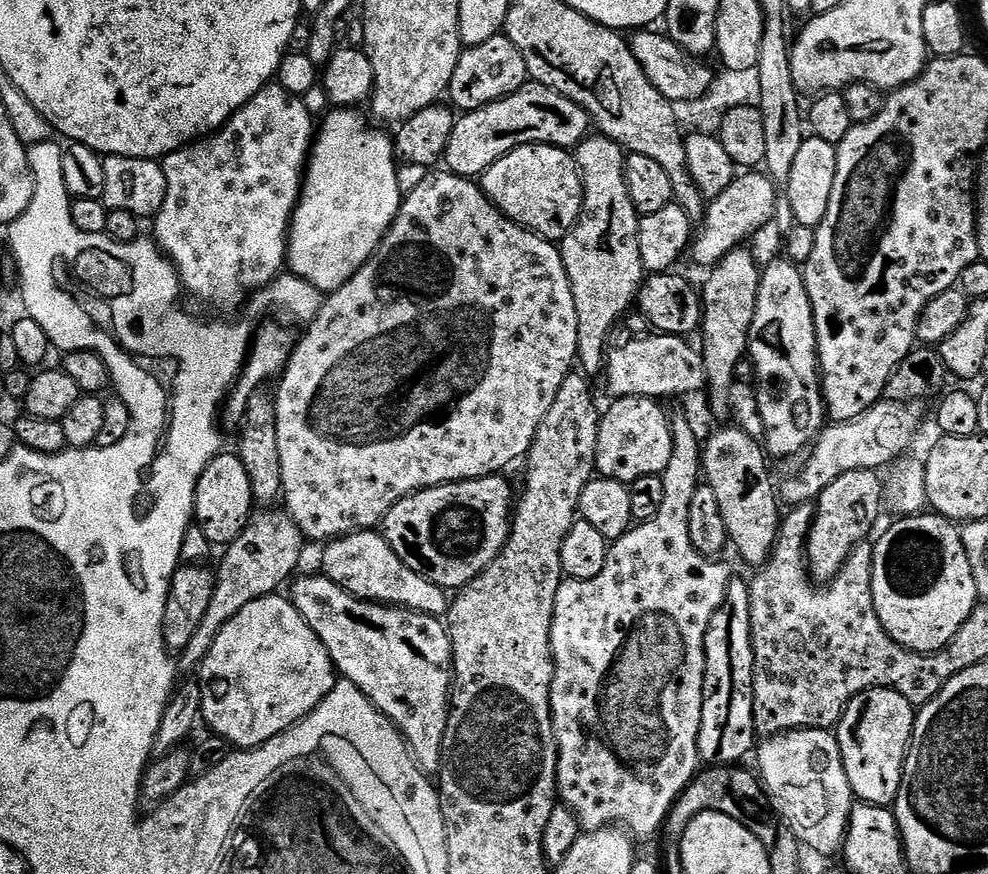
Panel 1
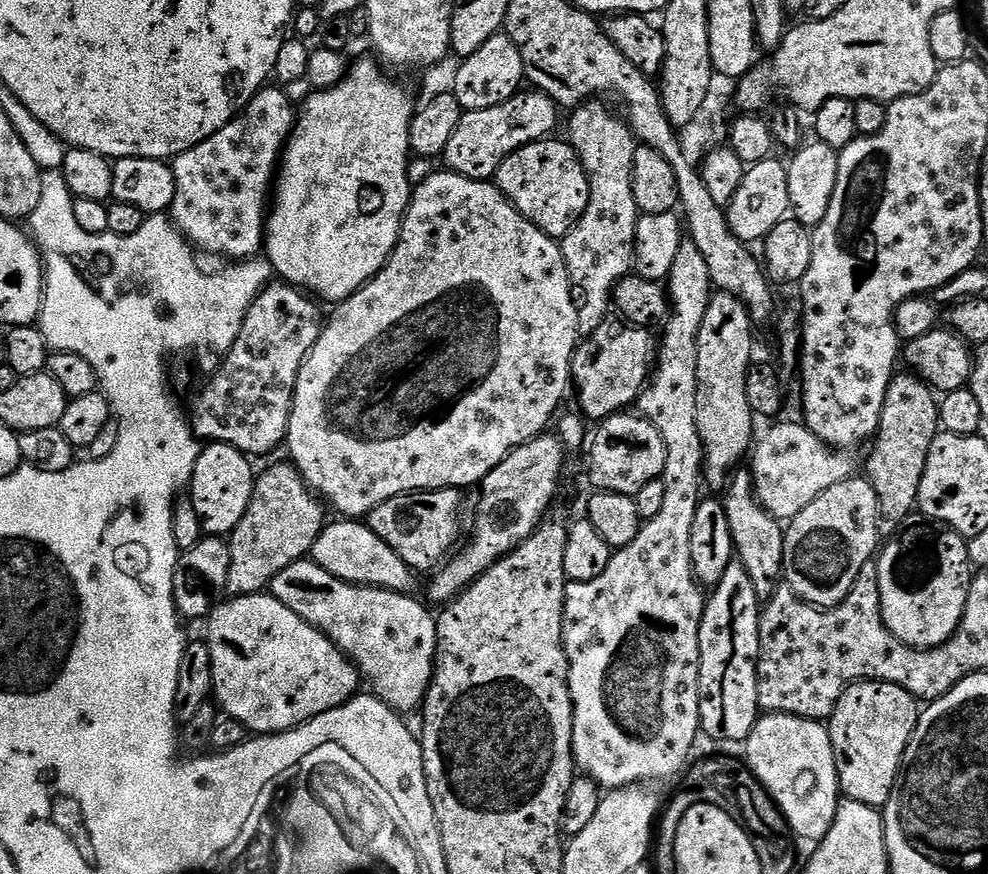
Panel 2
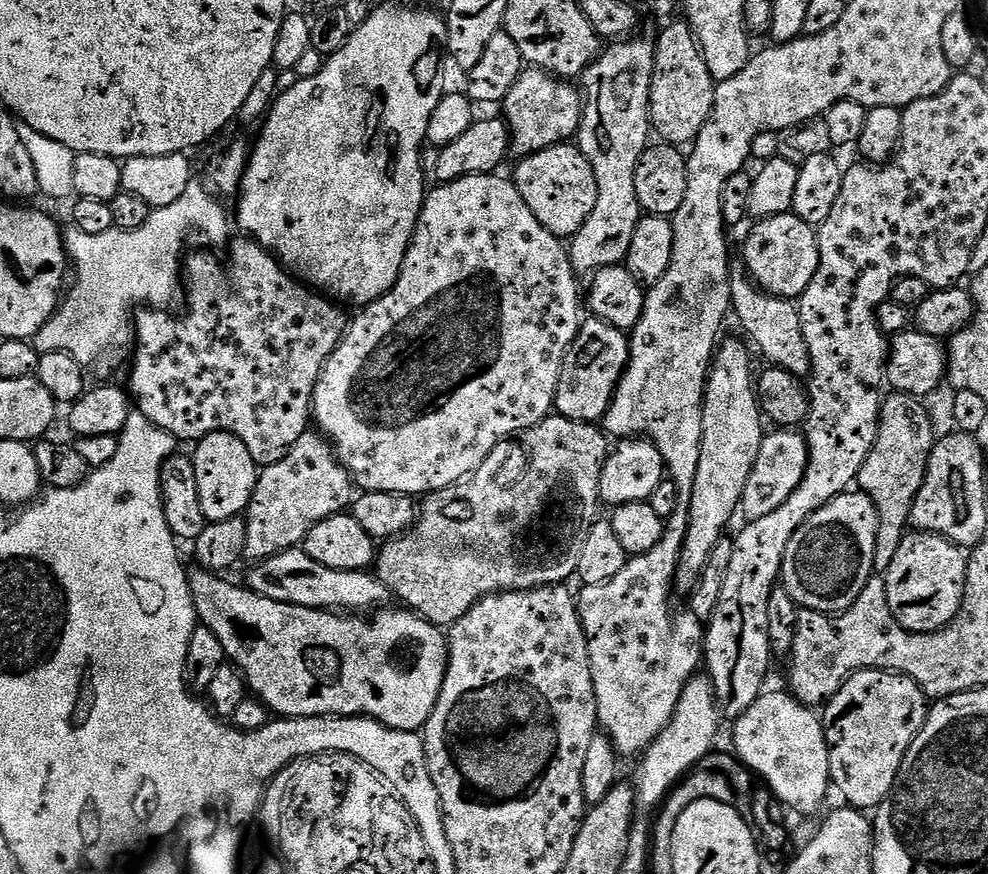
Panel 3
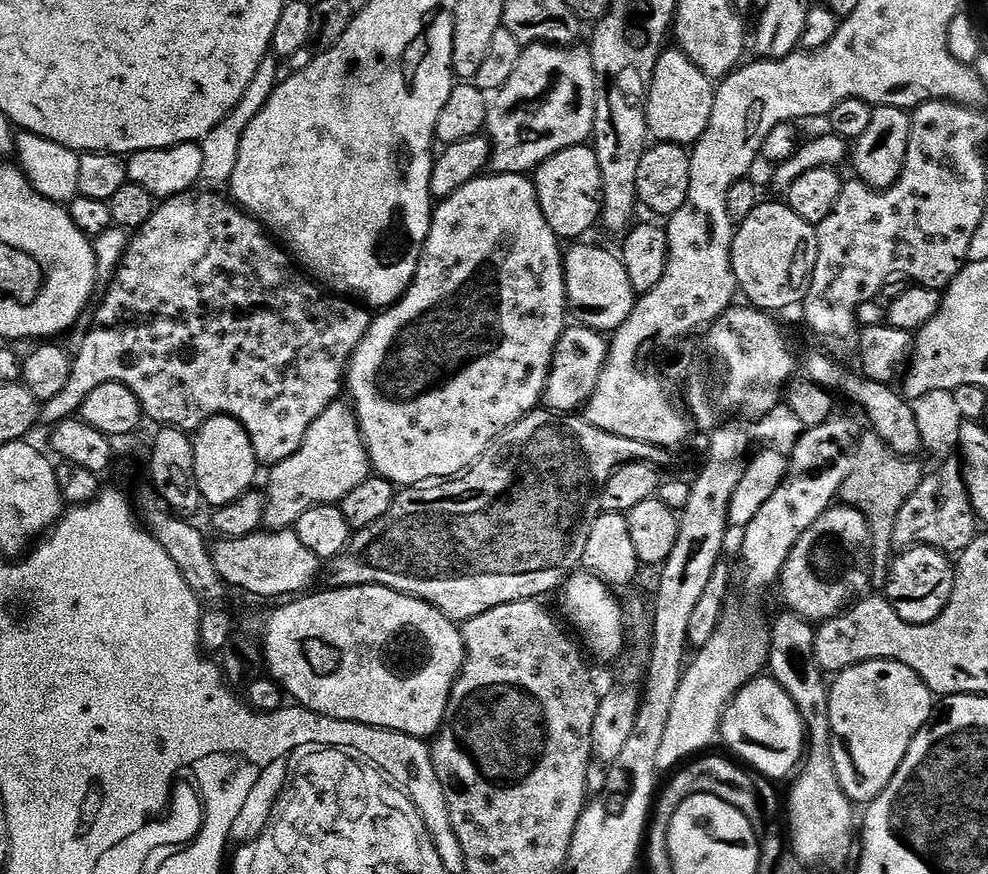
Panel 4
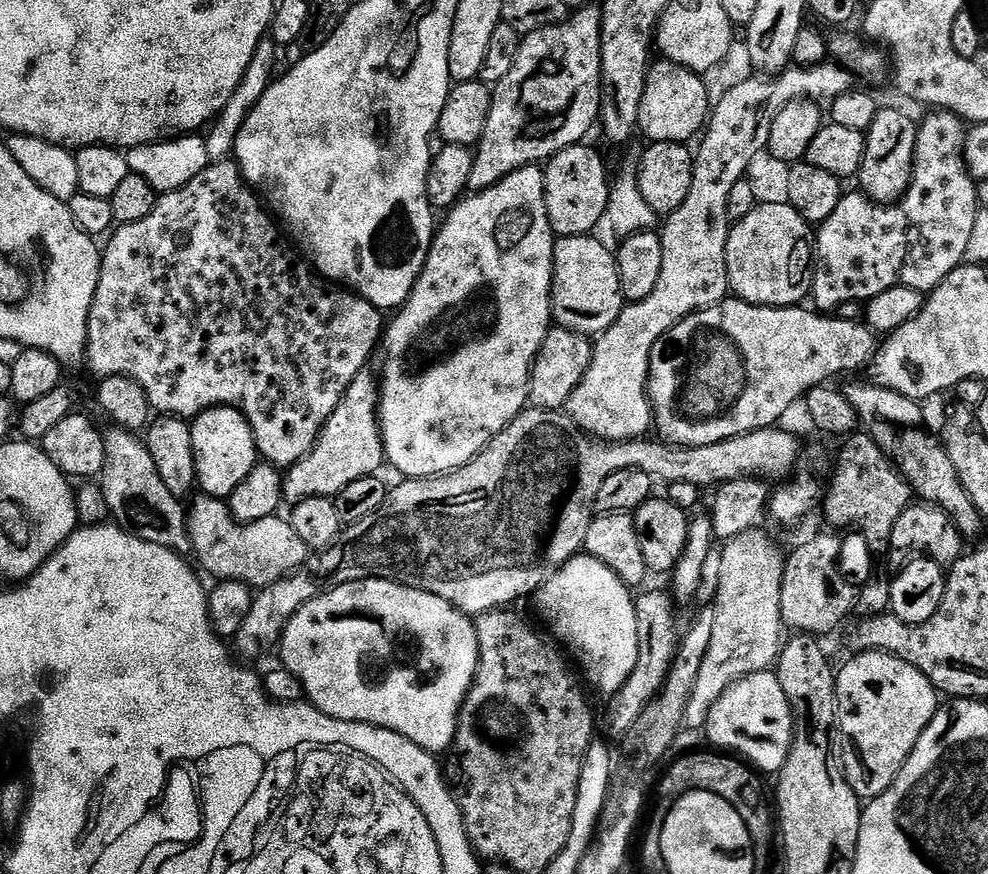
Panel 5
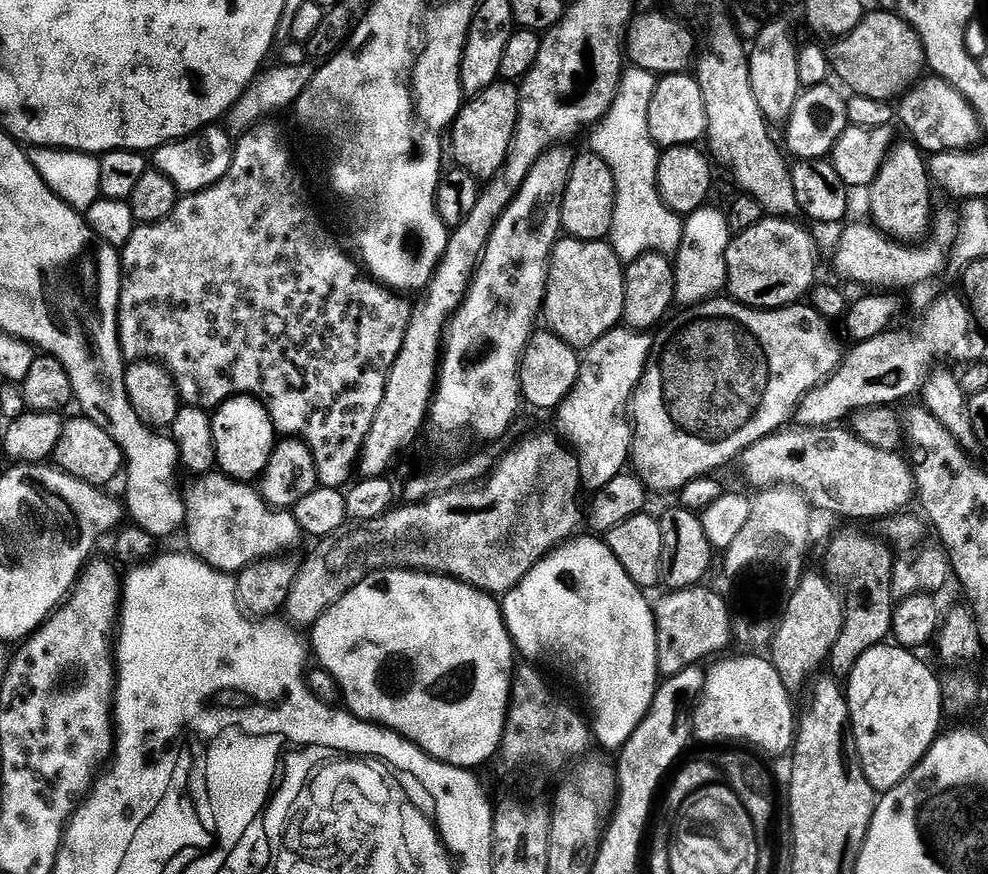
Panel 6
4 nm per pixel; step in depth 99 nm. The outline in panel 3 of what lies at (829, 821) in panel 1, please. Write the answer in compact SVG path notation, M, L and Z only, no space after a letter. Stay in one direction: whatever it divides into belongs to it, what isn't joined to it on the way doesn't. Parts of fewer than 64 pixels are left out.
M765 691L735 717L733 724L736 725L732 728L732 744L736 747L734 752L745 768L755 773L772 789L773 796L781 805L789 809L797 808L800 812L816 812L820 808L820 803L827 798L828 792L830 793L828 743L824 737L824 725L821 717L817 713L816 716L812 713L815 711L809 705L801 704L795 696L784 692Z

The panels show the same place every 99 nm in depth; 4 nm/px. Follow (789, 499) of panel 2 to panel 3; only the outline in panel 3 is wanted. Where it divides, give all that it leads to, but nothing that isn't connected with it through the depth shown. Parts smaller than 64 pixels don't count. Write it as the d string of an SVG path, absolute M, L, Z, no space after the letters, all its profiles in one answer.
M772 430L765 435L760 443L758 458L754 462L754 468L750 470L750 478L746 478L746 488L742 490L739 515L745 521L751 522L758 518L764 518L784 504L796 488L798 482L804 476L804 470L808 464L808 442L803 435L796 430Z

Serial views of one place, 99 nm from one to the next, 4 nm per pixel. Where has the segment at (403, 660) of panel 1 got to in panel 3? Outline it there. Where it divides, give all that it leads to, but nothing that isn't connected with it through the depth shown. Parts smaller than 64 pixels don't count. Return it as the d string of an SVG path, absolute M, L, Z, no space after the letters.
M299 547L288 548L251 565L246 587L250 591L277 600L283 604L297 604L303 608L323 608L325 610L360 610L356 608L372 608L384 606L390 600L386 585L375 575L367 571L339 572L330 566L322 566L322 562L314 562Z

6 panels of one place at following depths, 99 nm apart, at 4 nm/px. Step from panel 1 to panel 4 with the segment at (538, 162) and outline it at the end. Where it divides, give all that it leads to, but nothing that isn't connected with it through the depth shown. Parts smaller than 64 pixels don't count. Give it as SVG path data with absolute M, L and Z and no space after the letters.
M575 144L573 148L555 152L535 169L534 183L542 214L546 214L546 222L550 222L561 241L576 242L587 237L584 235L601 219L604 207L602 170L598 170L598 158L591 147Z

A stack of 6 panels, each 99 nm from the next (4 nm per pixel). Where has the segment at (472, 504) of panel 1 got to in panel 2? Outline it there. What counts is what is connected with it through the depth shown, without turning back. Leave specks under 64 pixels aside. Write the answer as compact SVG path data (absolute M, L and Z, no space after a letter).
M458 488L408 492L405 496L395 496L379 504L375 510L368 513L366 523L370 530L374 530L374 534L378 534L378 538L382 538L382 542L386 542L386 546L394 550L394 554L398 554L398 558L402 558L402 562L408 564L409 568L417 573L431 573L439 569L449 553L461 543L460 496L462 492Z

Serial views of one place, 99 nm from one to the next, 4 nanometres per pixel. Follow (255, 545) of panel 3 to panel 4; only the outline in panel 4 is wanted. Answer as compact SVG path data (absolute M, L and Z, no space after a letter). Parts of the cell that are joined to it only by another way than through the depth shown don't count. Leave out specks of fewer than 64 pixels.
M328 409L312 422L302 446L290 458L271 467L268 488L264 490L265 529L283 532L291 529L306 510L323 504L339 505L361 482L369 479L370 461L359 429L344 421L343 416Z

